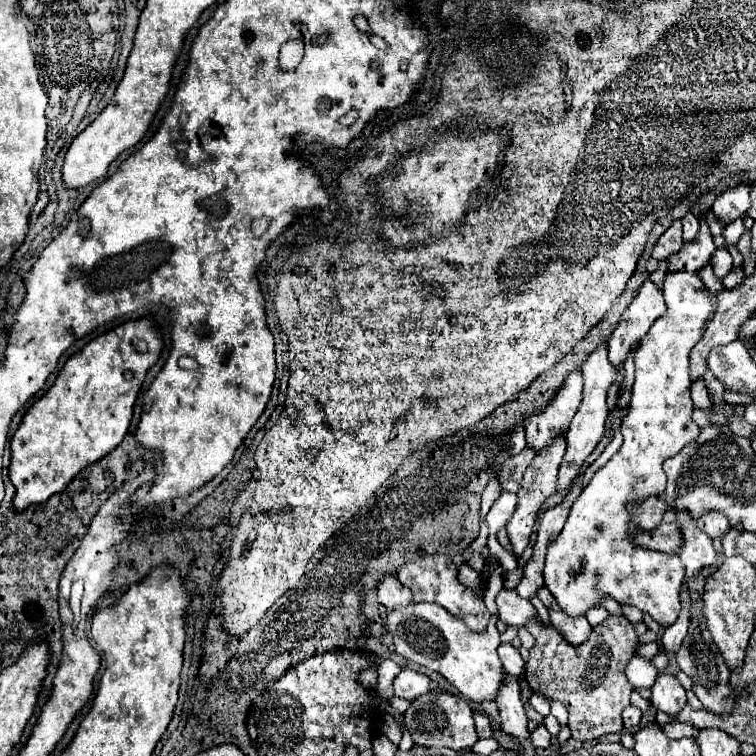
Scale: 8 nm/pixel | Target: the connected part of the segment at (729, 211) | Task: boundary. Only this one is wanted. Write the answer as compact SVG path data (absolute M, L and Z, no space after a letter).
M742 183L732 189L726 189L714 203L714 215L724 223L730 225L736 219L742 219L750 207L750 185Z

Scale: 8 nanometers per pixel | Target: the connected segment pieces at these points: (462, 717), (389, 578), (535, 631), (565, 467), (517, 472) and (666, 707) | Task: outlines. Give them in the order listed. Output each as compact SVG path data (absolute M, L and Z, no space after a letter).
M426 693L426 695L412 701L410 709L404 713L404 725L410 731L412 741L416 745L448 747L448 749L454 749L454 751L462 751L462 749L470 749L478 741L472 713L474 711L470 709L470 705L456 695Z
M386 575L378 585L378 601L388 609L400 609L412 603L412 593L394 575Z
M608 617L600 627L592 629L592 635L582 645L570 645L564 637L532 619L526 629L534 635L536 647L530 651L526 663L526 681L532 691L546 699L556 699L566 705L574 741L592 741L608 733L622 731L622 711L630 705L632 685L624 675L626 663L634 657L638 635L634 625L622 617Z
M602 345L598 347L592 355L588 355L584 367L582 367L582 375L584 375L584 395L582 395L582 405L578 409L578 413L574 415L574 421L570 423L570 429L566 433L566 453L564 459L560 463L560 475L558 475L558 491L566 489L572 479L578 475L580 465L584 463L584 459L594 451L594 447L600 443L600 439L606 433L606 417L608 417L608 407L606 407L606 393L608 387L614 383L614 367L608 361L608 347Z
M522 449L518 455L514 455L512 459L508 459L502 467L502 471L498 473L502 491L510 491L510 493L518 493L520 483L522 483L522 473L528 469L530 461L534 459L534 451L532 449Z
M668 673L658 675L658 679L656 679L656 683L652 685L650 691L652 691L650 703L658 711L666 713L672 719L676 719L678 713L686 705L686 691L684 691L684 687L678 683L678 679L674 675L668 675Z

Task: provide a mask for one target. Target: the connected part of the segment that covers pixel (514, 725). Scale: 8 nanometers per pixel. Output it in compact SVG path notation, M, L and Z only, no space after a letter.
M510 675L510 681L498 693L496 703L498 703L498 709L500 709L500 717L502 717L502 729L512 739L524 743L530 737L530 731L528 731L528 719L526 719L526 713L524 713L524 705L520 701L516 677Z

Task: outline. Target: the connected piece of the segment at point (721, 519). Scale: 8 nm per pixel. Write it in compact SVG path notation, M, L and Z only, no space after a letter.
M718 511L706 513L706 515L700 517L696 523L698 523L698 527L700 527L710 539L722 539L722 537L728 533L728 529L730 529L730 525L728 525L728 521L726 521L726 515L724 515L724 513L718 513Z

